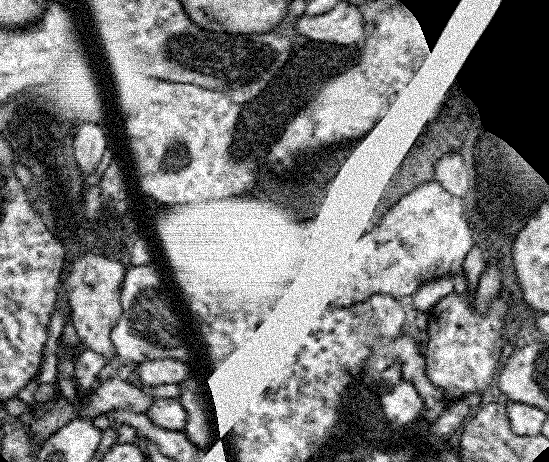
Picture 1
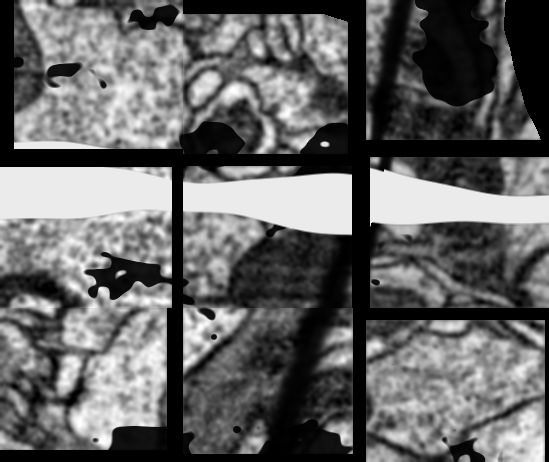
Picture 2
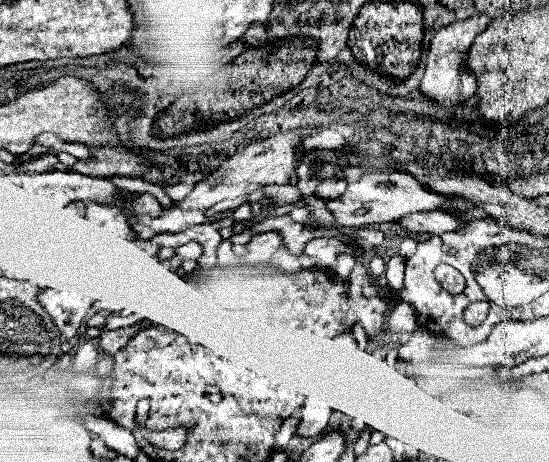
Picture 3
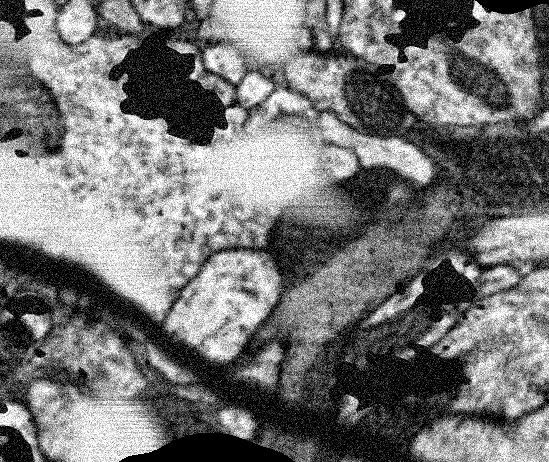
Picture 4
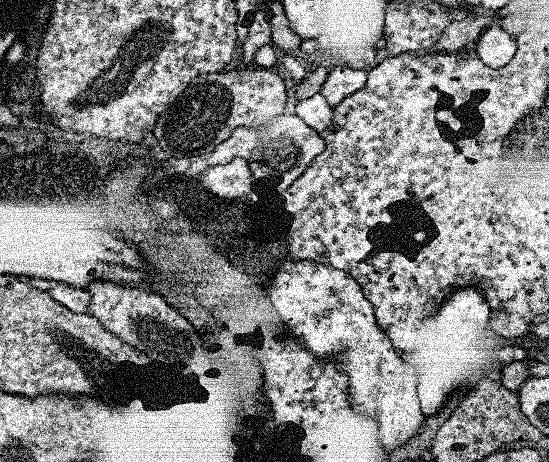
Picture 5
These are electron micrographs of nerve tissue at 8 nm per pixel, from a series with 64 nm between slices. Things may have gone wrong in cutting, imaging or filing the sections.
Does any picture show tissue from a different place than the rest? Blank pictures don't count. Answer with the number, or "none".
3

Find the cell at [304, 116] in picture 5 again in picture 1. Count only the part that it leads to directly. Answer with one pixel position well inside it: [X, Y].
[157, 371]

